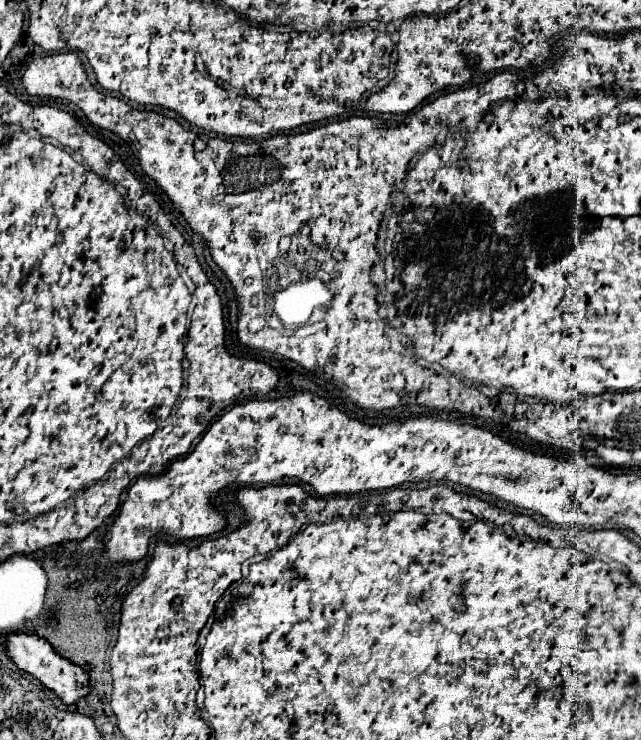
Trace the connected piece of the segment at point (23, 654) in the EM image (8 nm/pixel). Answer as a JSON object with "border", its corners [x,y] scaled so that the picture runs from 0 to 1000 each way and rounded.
{"border":[[[16,857],[12,859],[12,886],[44,911],[59,916],[72,930],[87,935],[87,941],[100,951],[119,951],[122,946],[134,943],[144,935],[137,908],[131,908],[122,897],[112,897],[109,892],[90,886],[84,876],[62,859],[56,857]]]}

